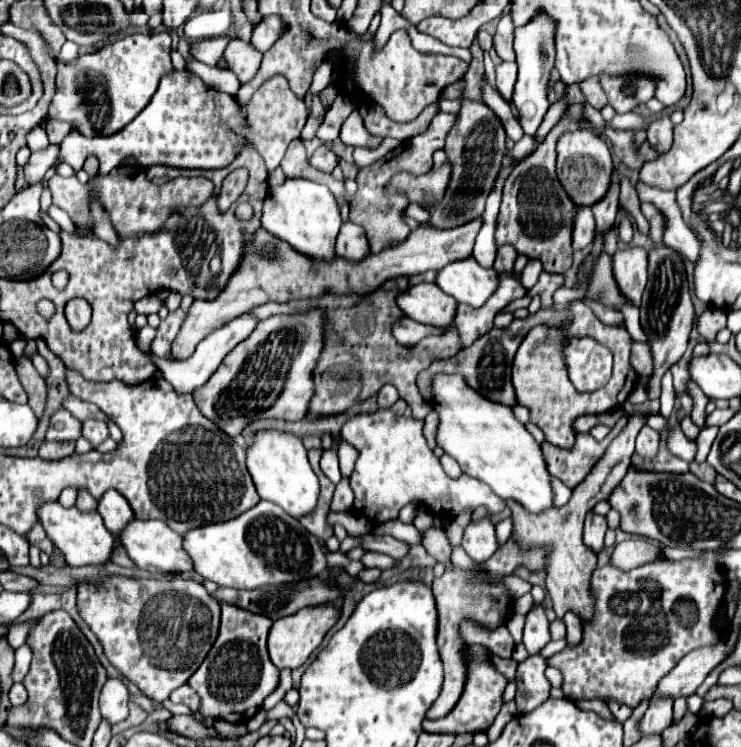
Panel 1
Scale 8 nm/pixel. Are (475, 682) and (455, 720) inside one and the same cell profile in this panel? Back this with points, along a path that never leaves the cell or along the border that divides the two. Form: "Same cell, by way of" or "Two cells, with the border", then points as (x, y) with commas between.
Same cell, by way of (472, 703)

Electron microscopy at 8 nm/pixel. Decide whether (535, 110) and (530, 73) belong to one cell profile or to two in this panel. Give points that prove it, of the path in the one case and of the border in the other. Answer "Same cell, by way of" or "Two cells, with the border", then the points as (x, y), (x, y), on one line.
Same cell, by way of (531, 93)

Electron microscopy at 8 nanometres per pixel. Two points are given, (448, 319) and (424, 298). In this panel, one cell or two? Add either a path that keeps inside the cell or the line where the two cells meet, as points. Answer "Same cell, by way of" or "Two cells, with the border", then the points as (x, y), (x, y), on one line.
Same cell, by way of (435, 311)

